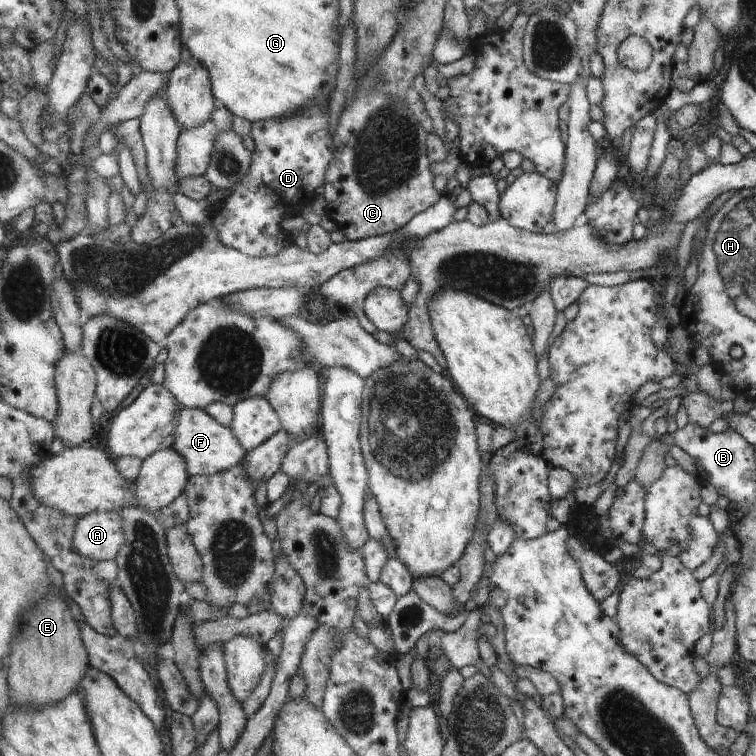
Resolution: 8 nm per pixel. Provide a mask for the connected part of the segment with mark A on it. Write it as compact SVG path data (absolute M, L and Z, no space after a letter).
M101 511L79 518L73 547L83 557L114 561L124 542L124 525L115 511Z

